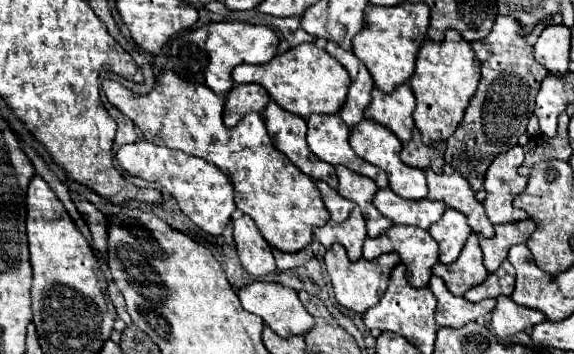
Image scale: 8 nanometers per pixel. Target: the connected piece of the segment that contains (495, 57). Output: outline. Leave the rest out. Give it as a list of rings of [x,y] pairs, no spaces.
[[[497,16],[495,28],[491,28],[483,40],[471,42],[471,48],[481,62],[481,80],[459,128],[447,140],[445,162],[471,184],[471,190],[479,202],[485,200],[483,178],[489,164],[495,156],[507,152],[509,142],[515,144],[527,130],[527,120],[533,114],[539,84],[549,74],[533,58],[533,48],[517,32],[519,24],[511,16]]]

